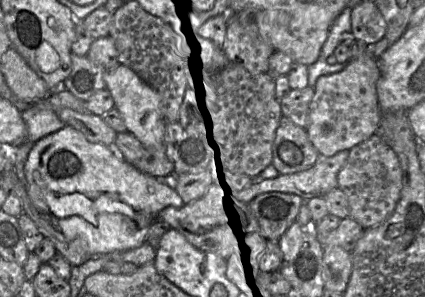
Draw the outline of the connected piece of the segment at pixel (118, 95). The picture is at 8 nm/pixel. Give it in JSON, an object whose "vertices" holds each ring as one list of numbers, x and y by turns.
{"vertices":[[118,64,106,69,103,77,105,87,114,99,114,107,123,117,127,132,134,135,145,146,163,144,166,122,161,115,158,93,124,65]]}

